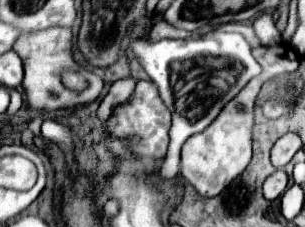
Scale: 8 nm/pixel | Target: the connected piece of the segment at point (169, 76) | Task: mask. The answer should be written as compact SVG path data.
M207 32L199 38L185 40L159 40L151 44L149 40L135 40L131 50L137 54L149 78L157 84L159 96L173 114L173 124L169 130L171 144L165 156L159 176L163 180L175 178L179 172L179 150L183 142L203 132L221 112L221 108L253 78L261 72L257 60L251 56L247 40L237 32Z

